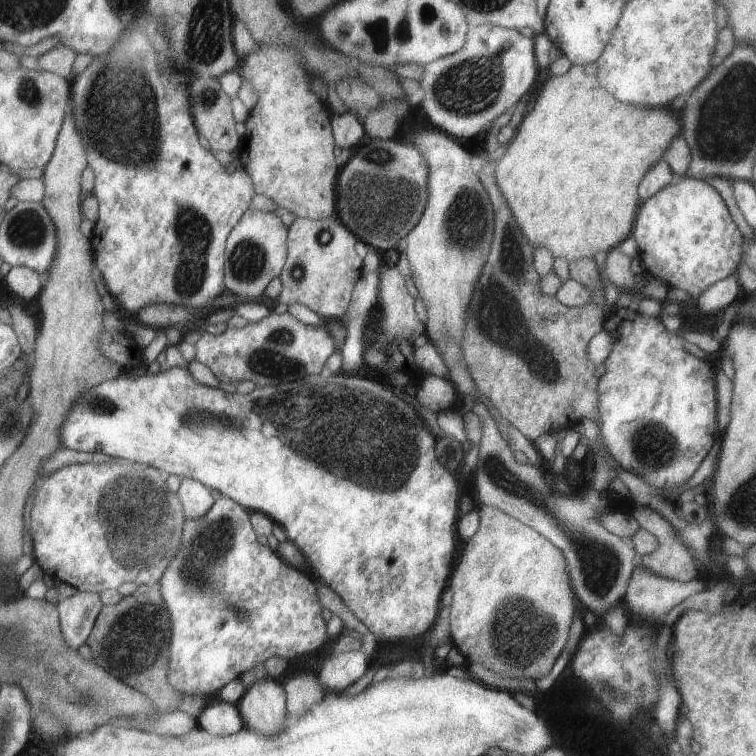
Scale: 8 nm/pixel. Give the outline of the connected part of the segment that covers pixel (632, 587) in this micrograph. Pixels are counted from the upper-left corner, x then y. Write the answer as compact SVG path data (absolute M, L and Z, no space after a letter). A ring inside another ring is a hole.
M636 563L632 578L626 589L624 604L630 608L630 612L634 616L638 616L638 618L642 618L648 623L652 622L652 626L654 626L654 620L658 616L664 616L664 614L670 612L674 606L680 604L688 596L701 595L706 590L708 589L704 586L702 580L694 579L690 582L683 583L670 578L662 578L662 576L650 572L648 568L644 568L642 564Z

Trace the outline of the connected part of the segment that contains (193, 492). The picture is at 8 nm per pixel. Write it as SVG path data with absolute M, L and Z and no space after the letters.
M186 477L180 478L176 496L180 498L184 514L190 520L206 516L206 512L212 508L215 501L211 489L197 480Z

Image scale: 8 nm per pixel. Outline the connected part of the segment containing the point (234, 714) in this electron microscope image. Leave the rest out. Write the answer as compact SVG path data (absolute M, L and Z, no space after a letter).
M225 701L208 704L197 718L198 726L216 736L232 736L244 727L238 705Z

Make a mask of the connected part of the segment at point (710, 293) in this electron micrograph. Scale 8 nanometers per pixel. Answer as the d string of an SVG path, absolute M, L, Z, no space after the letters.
M730 274L724 280L718 280L716 284L708 286L698 296L698 308L704 314L722 313L728 306L732 305L740 294L740 283L736 280L736 274Z

